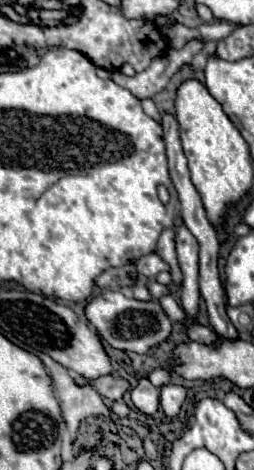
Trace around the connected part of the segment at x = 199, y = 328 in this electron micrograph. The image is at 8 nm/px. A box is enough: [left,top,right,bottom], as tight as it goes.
[185,322,219,344]

